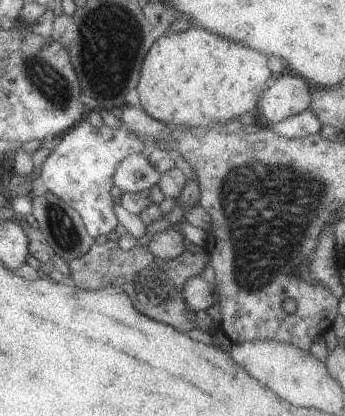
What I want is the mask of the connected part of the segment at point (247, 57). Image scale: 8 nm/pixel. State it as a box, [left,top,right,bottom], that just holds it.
[137,25,273,128]

